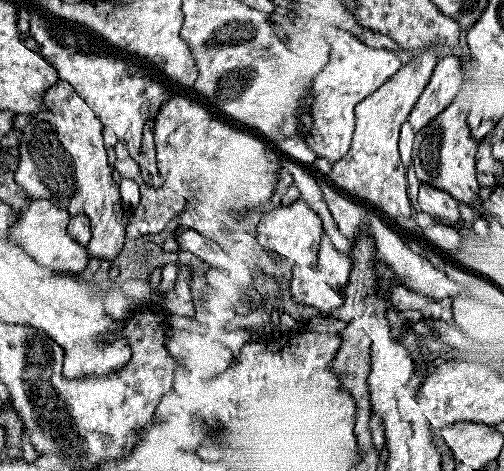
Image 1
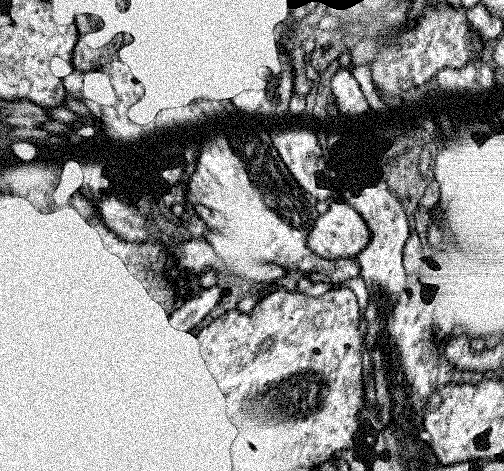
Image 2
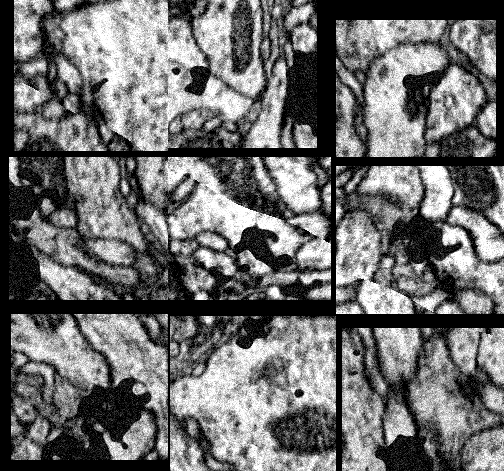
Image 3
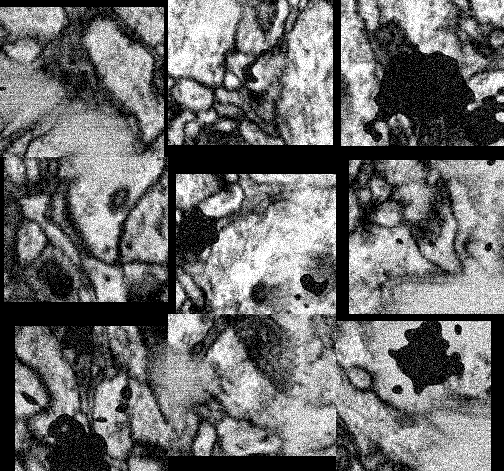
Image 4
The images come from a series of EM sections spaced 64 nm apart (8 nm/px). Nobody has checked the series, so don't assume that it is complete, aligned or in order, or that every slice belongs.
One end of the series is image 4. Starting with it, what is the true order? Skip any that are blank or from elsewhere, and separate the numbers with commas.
4, 2, 3, 1

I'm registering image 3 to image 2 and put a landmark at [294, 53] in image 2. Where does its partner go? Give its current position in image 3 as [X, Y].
[261, 6]

